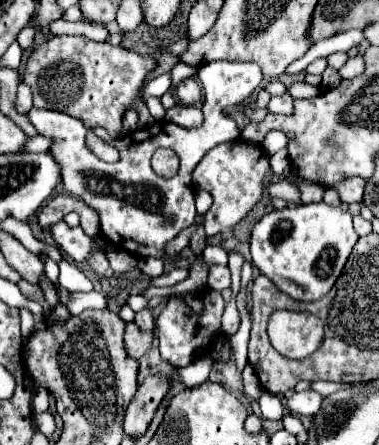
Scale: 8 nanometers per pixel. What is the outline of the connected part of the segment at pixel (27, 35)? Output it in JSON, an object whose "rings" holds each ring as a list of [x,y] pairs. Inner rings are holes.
{"rings":[[[23,27],[21,33],[17,35],[17,41],[19,41],[19,45],[21,45],[23,51],[29,51],[33,47],[33,41],[35,41],[35,29]]]}

